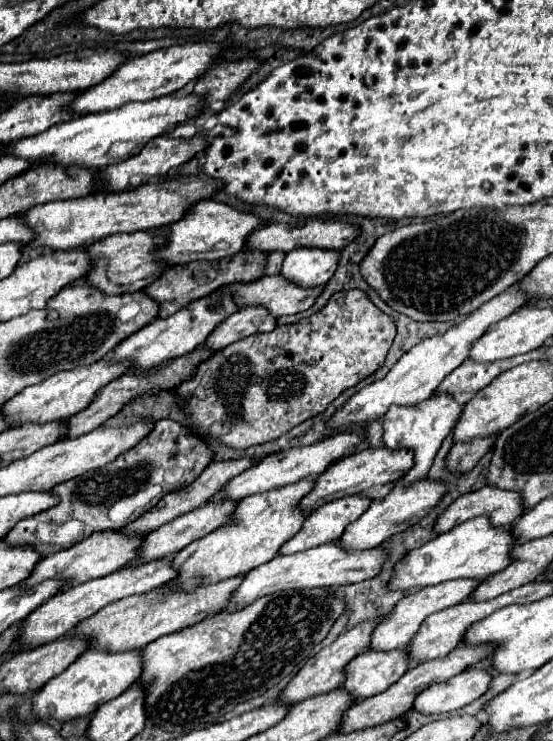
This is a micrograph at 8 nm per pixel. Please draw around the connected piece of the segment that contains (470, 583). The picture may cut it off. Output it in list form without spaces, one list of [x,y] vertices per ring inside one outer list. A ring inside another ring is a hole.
[[[453,580],[453,582],[443,582],[443,584],[437,584],[437,586],[429,586],[429,588],[421,588],[419,592],[415,594],[407,594],[405,598],[401,598],[393,610],[381,618],[379,626],[375,626],[373,634],[371,634],[371,640],[369,640],[369,646],[365,650],[377,650],[377,652],[387,652],[387,650],[403,650],[409,640],[415,636],[415,632],[419,630],[421,622],[433,614],[433,612],[439,612],[439,610],[445,610],[449,606],[455,606],[455,604],[461,604],[471,592],[473,588],[479,584],[479,580]]]

